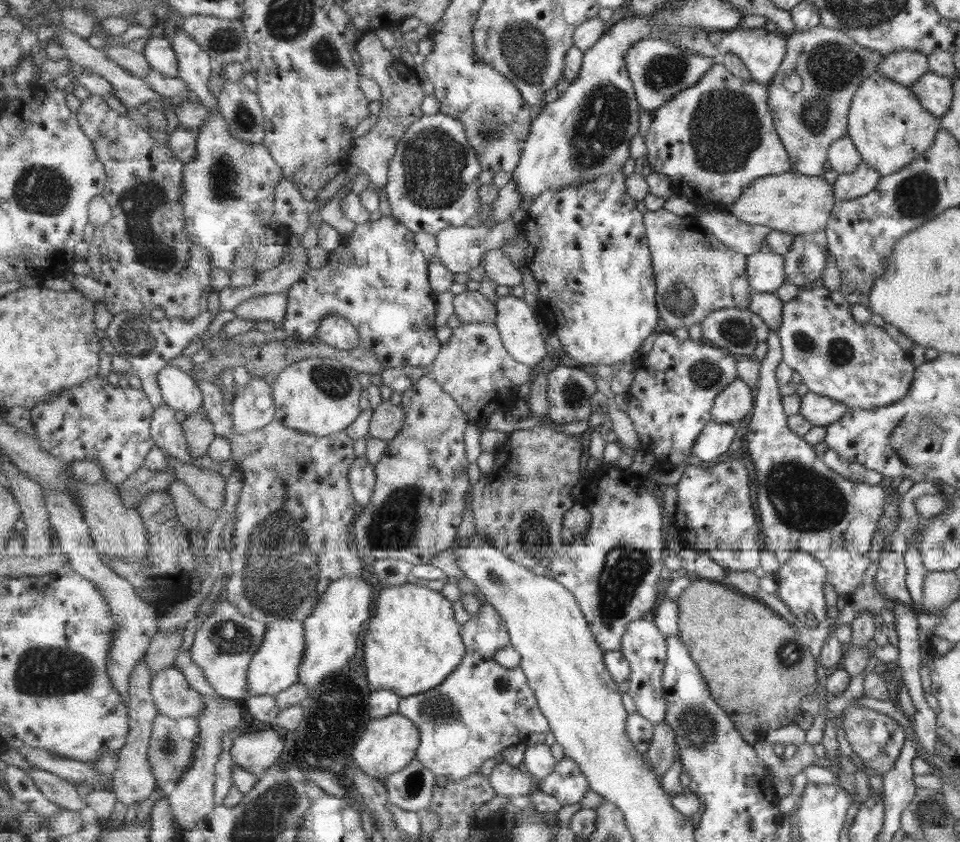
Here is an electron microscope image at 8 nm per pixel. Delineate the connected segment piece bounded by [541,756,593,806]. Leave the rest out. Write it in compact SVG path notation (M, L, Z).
M563 757L554 771L541 781L541 791L555 796L562 806L577 804L583 800L583 794L593 791L582 768L572 758Z

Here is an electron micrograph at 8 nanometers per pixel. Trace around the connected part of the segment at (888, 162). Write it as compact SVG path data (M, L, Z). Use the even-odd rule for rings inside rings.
M877 72L865 77L853 93L846 121L846 135L855 145L861 161L879 177L894 175L909 165L931 146L940 128L937 117L917 102L909 86L889 80Z

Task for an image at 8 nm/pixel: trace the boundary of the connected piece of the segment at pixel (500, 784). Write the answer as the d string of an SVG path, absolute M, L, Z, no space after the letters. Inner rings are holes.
M505 761L496 764L490 778L493 789L501 796L528 796L534 788L534 776L531 776L529 772L523 774L519 768Z

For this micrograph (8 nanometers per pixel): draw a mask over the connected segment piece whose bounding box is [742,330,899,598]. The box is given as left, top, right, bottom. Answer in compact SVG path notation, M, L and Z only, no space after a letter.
M769 331L765 339L767 351L760 360L758 386L753 391L755 405L750 411L747 430L743 432L744 458L751 460L755 472L755 492L758 519L761 523L763 548L772 552L778 565L789 560L794 552L806 552L813 556L826 570L826 580L833 587L837 596L847 598L860 586L863 573L869 566L869 546L884 502L895 495L899 497L896 488L882 488L878 484L871 486L863 482L853 482L841 478L836 472L829 470L822 459L815 455L813 448L801 437L787 428L786 414L783 414L781 396L774 375L776 366L782 361L780 342L774 331Z

